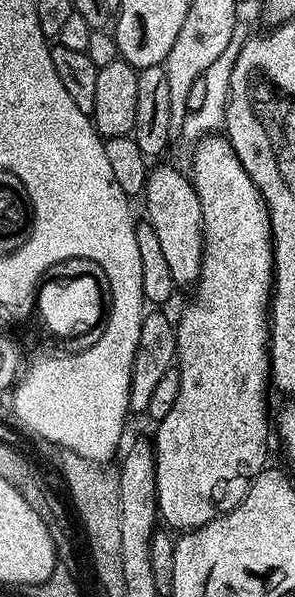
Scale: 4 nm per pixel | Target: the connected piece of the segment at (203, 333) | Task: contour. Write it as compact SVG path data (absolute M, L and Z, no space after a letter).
M215 132L206 135L193 147L194 150L194 174L192 181L196 188L196 196L200 196L200 212L204 212L204 252L202 253L202 267L196 285L193 287L194 299L190 307L182 314L182 319L177 319L178 331L178 356L176 367L180 376L180 390L172 410L162 421L157 423L152 445L154 447L154 459L156 460L156 494L158 496L158 512L163 523L167 522L171 531L193 532L199 530L204 524L208 524L216 516L214 510L214 489L230 482L233 478L249 480L261 470L267 469L266 445L272 438L272 414L266 411L266 385L271 385L270 376L270 300L274 289L274 244L270 232L270 213L266 207L264 196L256 184L252 184L252 178L248 172L244 172L244 164L236 156L232 144L221 133Z

